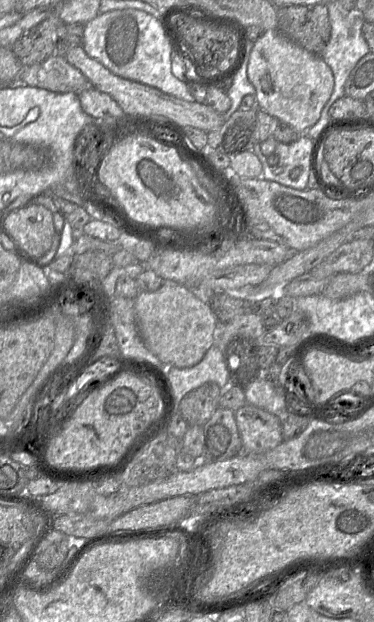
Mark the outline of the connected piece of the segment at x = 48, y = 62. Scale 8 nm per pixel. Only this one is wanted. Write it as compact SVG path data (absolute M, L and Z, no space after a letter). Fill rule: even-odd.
M52 55L41 63L24 66L19 80L28 86L56 93L80 93L94 88L78 69L60 55Z

